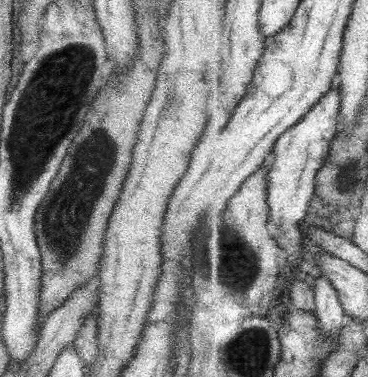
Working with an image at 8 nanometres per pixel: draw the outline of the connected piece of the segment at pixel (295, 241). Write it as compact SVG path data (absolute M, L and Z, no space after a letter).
M339 85L331 88L322 101L315 105L301 123L287 130L281 138L275 142L273 157L268 173L269 187L268 204L271 207L272 222L276 223L275 239L286 251L289 257L289 265L296 267L301 263L301 251L303 251L303 233L301 224L305 215L312 207L316 196L318 171L329 159L330 145L334 137L339 133L339 119L342 114L342 91Z

